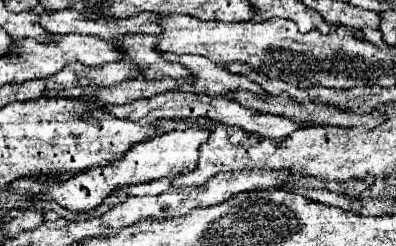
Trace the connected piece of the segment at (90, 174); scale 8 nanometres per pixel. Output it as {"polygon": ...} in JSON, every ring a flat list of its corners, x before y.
{"polygon":[[181,125,181,129,167,131,159,137,153,137,149,141,141,141,125,153,119,161,113,161,105,167,93,167,87,173,79,173,67,181,61,181,57,185,43,187,39,193,35,193,33,201,55,201,63,209,69,209,73,213,83,213,99,207,105,197,109,197,113,191,139,185,139,183,151,183,163,177,175,177,191,173,197,167,199,161,199,147,209,139,209,127,203,125]]}

